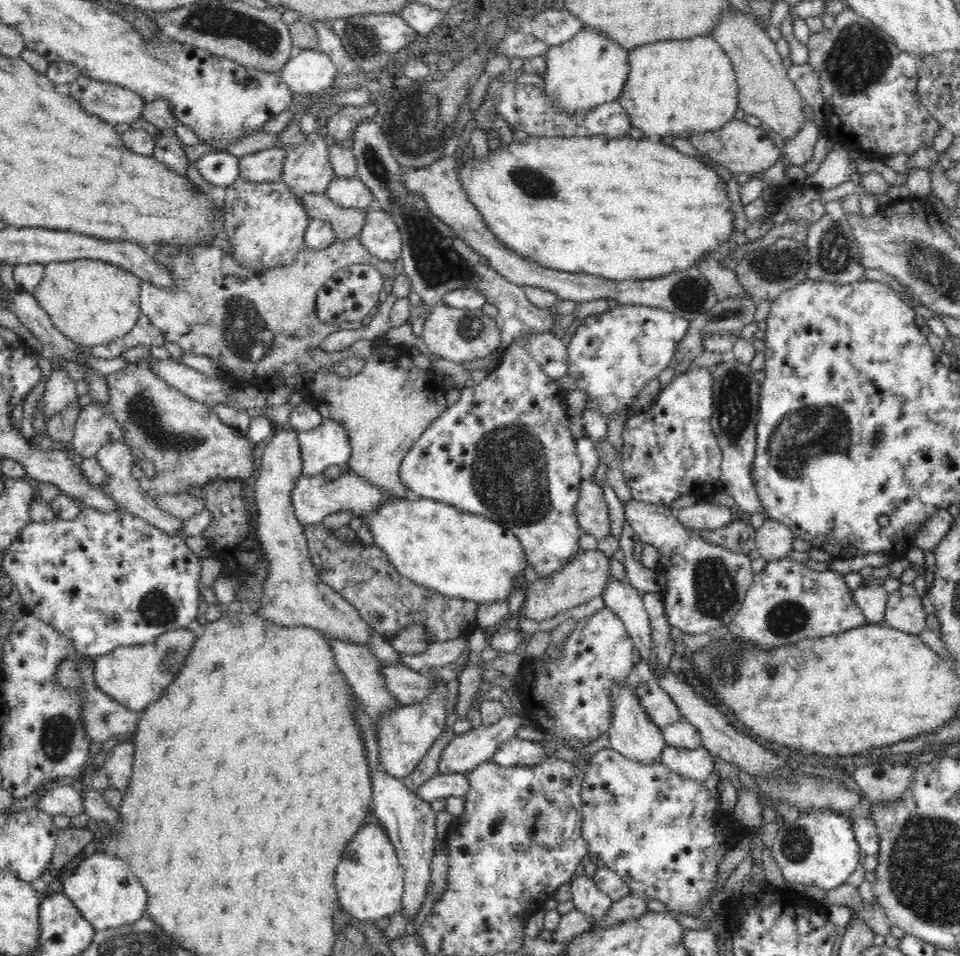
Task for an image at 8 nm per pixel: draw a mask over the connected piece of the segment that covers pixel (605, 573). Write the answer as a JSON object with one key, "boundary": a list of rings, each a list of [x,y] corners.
{"boundary":[[[578,550],[577,556],[567,562],[565,568],[556,575],[544,579],[538,577],[526,592],[526,599],[520,608],[520,614],[537,622],[549,620],[560,612],[588,603],[592,598],[601,596],[612,577],[612,557],[598,550]]]}

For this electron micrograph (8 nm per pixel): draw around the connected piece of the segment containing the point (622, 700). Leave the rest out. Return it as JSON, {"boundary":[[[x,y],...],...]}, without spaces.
{"boundary":[[[628,682],[614,683],[610,689],[612,690],[612,709],[608,732],[611,747],[622,756],[640,763],[652,764],[660,761],[662,749],[666,745],[661,728],[652,723],[648,713],[644,713],[638,696],[633,696],[632,690],[628,689]]]}

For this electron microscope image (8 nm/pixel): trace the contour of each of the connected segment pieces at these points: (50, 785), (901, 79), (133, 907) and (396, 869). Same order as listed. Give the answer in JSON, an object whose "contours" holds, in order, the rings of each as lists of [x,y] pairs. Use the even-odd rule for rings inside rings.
{"contours":[[[[57,781],[46,782],[39,787],[39,799],[36,806],[46,813],[69,817],[84,814],[84,797],[77,786],[61,785]]],[[[850,8],[835,18],[830,29],[811,33],[807,45],[808,63],[820,76],[825,105],[830,106],[830,120],[823,131],[834,144],[844,145],[848,152],[858,152],[865,158],[883,158],[896,154],[901,159],[914,155],[920,147],[933,147],[941,125],[928,113],[918,95],[919,63],[897,47],[894,39],[879,26]]],[[[108,852],[94,853],[84,858],[75,872],[64,880],[62,892],[72,900],[96,931],[120,928],[146,917],[148,893],[144,885],[132,872],[128,862]]],[[[370,818],[348,842],[335,872],[335,887],[339,903],[352,918],[360,922],[376,922],[390,917],[401,906],[405,880],[404,871],[394,845],[384,828]]]]}

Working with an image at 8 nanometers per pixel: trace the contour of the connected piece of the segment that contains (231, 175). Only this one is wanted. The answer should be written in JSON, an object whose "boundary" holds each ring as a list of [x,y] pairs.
{"boundary":[[[226,151],[202,155],[194,164],[204,180],[214,184],[219,193],[240,177],[239,158]]]}

